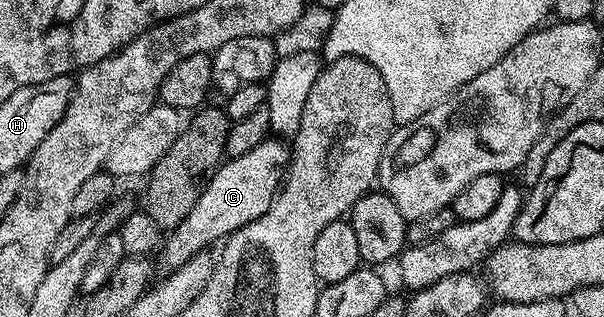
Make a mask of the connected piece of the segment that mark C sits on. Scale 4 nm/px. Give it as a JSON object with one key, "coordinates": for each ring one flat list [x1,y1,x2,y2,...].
{"coordinates":[[269,138,254,146,254,150,241,156,225,159,210,178,206,190,202,190,202,198,194,202,194,210,182,218,176,228,165,235,163,244,158,249,157,265,164,270,184,266,190,258,199,252,211,249,211,244,219,245,227,240,232,232,242,226,254,222,254,218,262,218,266,210,274,202,276,193,288,171,290,148,287,143]]}

